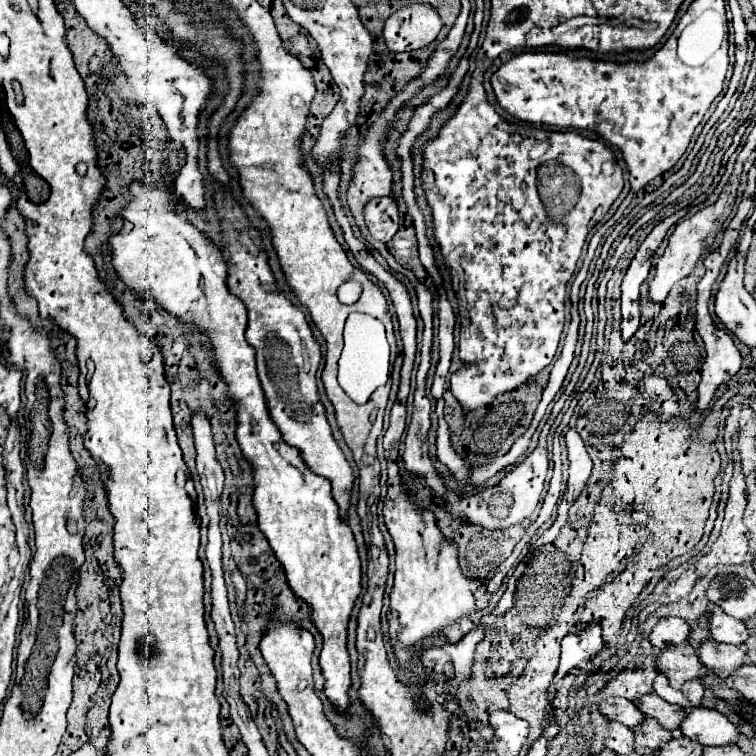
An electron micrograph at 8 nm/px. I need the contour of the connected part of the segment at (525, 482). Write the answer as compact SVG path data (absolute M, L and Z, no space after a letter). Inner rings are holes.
M544 425L544 429L540 431L540 441L538 441L538 447L506 477L502 479L498 485L494 487L488 487L476 495L470 495L470 497L462 497L462 493L456 493L456 491L448 491L444 489L444 485L438 485L438 475L436 473L424 473L424 487L430 489L432 493L442 493L442 499L446 503L446 509L448 513L452 515L460 515L464 523L472 523L472 525L480 525L484 529L506 529L506 527L512 527L524 519L528 519L540 497L542 497L542 489L544 489L544 479L546 479L546 473L548 473L548 451L546 451L546 435L548 435L548 429L550 425Z

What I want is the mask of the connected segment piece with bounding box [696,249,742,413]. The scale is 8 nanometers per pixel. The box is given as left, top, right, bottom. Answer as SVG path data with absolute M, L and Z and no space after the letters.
M716 249L716 251L712 251L712 253L704 259L706 275L704 275L702 281L698 283L696 331L700 333L700 337L702 337L702 341L704 341L704 347L706 347L706 361L704 361L704 365L702 365L702 379L700 379L700 385L698 385L698 403L696 403L696 407L698 407L700 413L708 409L708 405L710 405L712 397L716 395L718 387L720 387L726 379L734 377L734 375L740 371L740 361L742 361L742 359L740 359L740 351L736 349L732 337L730 337L726 331L720 331L720 329L714 327L712 317L710 317L710 311L708 311L708 301L710 301L710 291L712 291L710 285L714 285L714 281L718 279L720 267L722 267L722 263L726 261L726 253L728 253L728 251L718 251L718 249Z

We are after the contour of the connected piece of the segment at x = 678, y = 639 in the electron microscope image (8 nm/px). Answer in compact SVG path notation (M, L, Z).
M678 617L662 619L650 633L650 641L656 649L666 649L668 645L682 645L688 641L692 627Z

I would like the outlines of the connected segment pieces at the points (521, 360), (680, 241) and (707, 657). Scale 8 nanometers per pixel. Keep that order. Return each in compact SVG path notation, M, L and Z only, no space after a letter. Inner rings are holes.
M472 81L468 97L464 97L456 113L444 121L438 135L430 139L424 149L420 179L434 217L434 239L444 256L456 245L466 243L460 265L466 275L464 289L468 301L470 331L472 337L482 337L470 339L472 345L462 345L460 341L460 359L466 365L450 377L450 391L460 401L464 411L476 411L490 405L498 395L518 389L530 377L538 375L546 365L552 363L564 327L566 283L576 269L588 235L588 225L598 209L602 211L602 215L606 215L606 211L624 187L622 169L618 167L610 147L606 147L602 141L588 139L576 131L548 132L547 139L550 159L556 159L570 167L578 175L582 187L582 195L576 207L560 223L550 221L536 191L536 169L542 165L542 159L534 159L532 149L544 141L544 131L506 123L486 101L486 91L482 91L480 81ZM528 283L532 287L540 287L540 291L528 295Z
M716 203L716 205L710 205L676 225L674 233L668 239L668 247L656 265L656 277L650 283L652 301L664 301L668 291L672 289L672 285L676 285L680 279L684 279L686 275L692 273L692 269L696 267L696 261L702 257L704 251L708 251L712 247L716 235L722 231L722 227L724 227L722 221L726 219L726 213L728 213L726 207Z
M712 639L700 645L698 655L702 663L722 679L730 679L732 673L740 669L740 665L748 665L748 655L744 653L744 647L718 643Z

